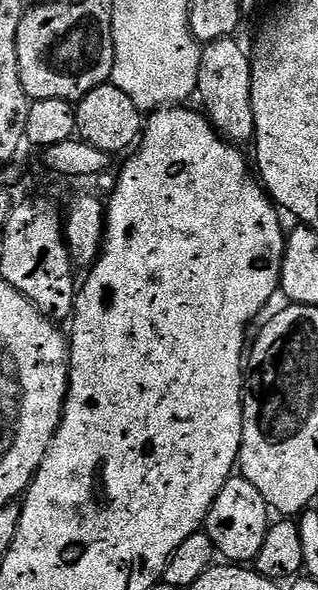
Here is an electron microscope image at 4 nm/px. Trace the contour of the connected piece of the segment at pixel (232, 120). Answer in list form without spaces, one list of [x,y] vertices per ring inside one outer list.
[[[229,37],[207,44],[200,52],[200,73],[196,86],[199,98],[204,98],[203,114],[212,120],[213,127],[223,138],[237,144],[251,140],[256,134],[254,105],[252,104],[252,56],[239,43]]]

